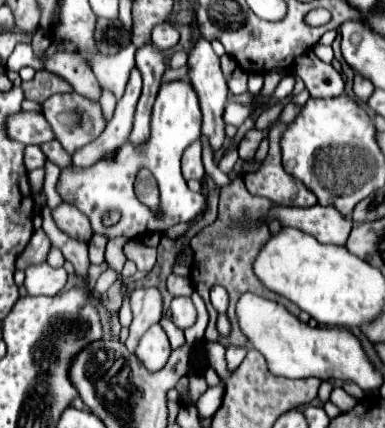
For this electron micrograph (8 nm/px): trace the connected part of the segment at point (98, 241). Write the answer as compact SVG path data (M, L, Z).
M95 234L88 243L88 253L90 253L90 263L100 265L105 261L105 248L108 238L103 235Z

